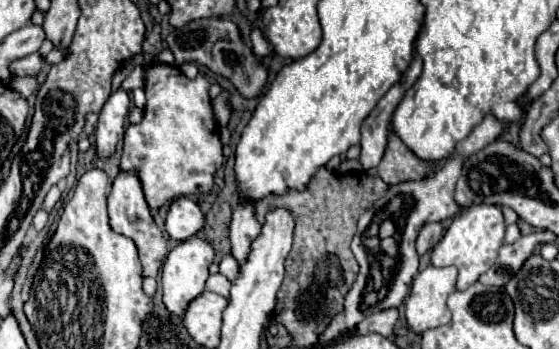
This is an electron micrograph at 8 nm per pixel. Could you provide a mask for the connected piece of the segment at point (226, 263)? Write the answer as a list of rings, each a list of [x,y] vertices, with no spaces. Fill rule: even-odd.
[[[224,255],[222,263],[220,263],[220,273],[222,273],[230,283],[236,281],[236,277],[238,277],[238,263],[234,261],[232,255]]]

